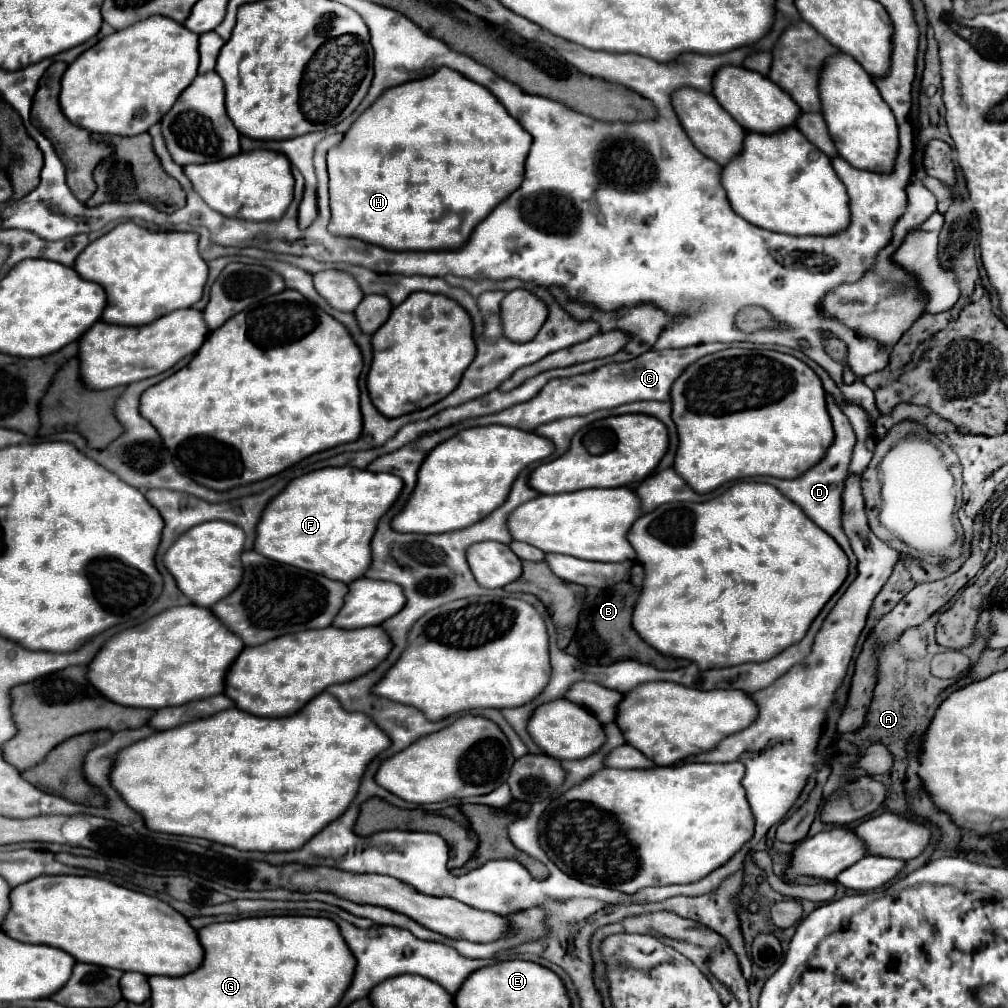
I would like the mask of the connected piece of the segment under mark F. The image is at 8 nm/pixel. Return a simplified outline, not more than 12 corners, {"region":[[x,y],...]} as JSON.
{"region":[[323,467],[293,479],[253,551],[355,581],[399,497],[391,473]]}

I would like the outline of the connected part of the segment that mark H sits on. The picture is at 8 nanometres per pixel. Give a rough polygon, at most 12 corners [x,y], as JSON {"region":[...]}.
{"region":[[461,73],[327,151],[329,231],[459,249],[533,137]]}

